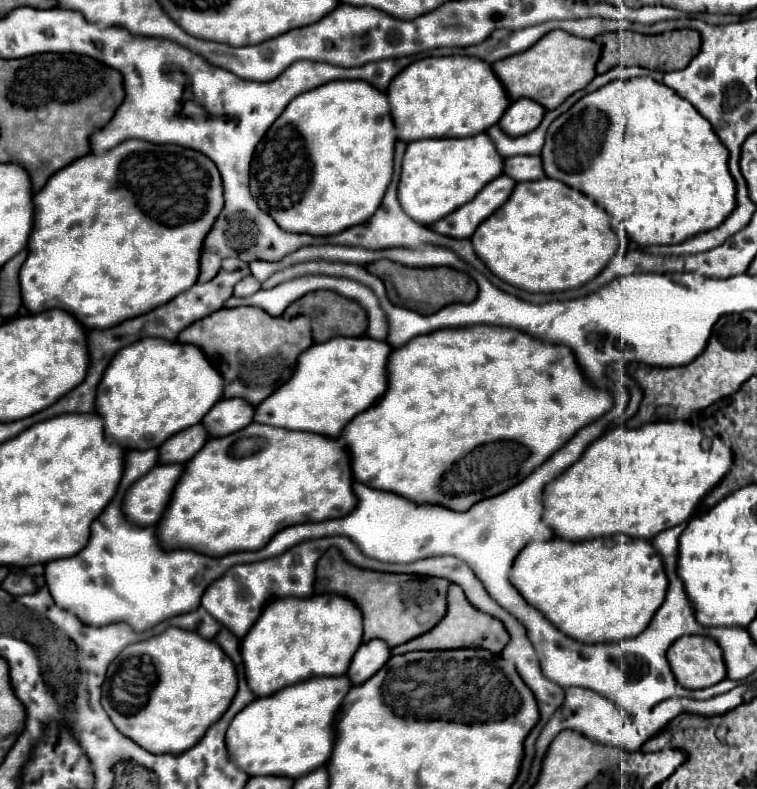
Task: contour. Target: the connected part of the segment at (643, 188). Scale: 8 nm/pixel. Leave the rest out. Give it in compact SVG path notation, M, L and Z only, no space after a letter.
M651 77L611 81L587 93L547 129L541 151L543 171L571 189L581 191L603 207L611 225L623 225L639 247L683 243L707 229L715 229L735 207L735 183L727 169L727 149L717 139L711 123L673 89Z

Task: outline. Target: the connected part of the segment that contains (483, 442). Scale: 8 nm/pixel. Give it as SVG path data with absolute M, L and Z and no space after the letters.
M473 325L465 329L439 329L435 333L419 335L411 339L405 347L393 349L387 361L387 391L377 399L375 405L371 405L367 411L359 413L347 427L341 431L339 439L345 443L351 465L353 465L353 479L369 485L373 489L391 491L397 493L417 505L439 505L449 507L451 511L467 511L475 503L495 497L517 483L521 483L531 471L535 471L543 461L547 461L557 449L561 449L581 427L593 423L597 417L607 413L613 407L613 397L609 391L601 391L591 387L585 377L581 375L581 369L575 361L575 355L567 347L549 345L543 341L537 341L531 335L525 335L517 329L505 329L505 327L489 327L489 325Z

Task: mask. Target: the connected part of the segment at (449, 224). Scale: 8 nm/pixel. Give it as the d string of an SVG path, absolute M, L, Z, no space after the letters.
M499 175L487 183L487 187L483 187L473 201L465 203L445 219L433 223L431 231L439 231L439 235L451 235L453 239L469 239L475 229L509 199L513 185L515 181L511 177Z

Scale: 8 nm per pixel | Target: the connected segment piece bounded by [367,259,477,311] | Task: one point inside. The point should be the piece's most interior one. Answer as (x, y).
(440, 286)

